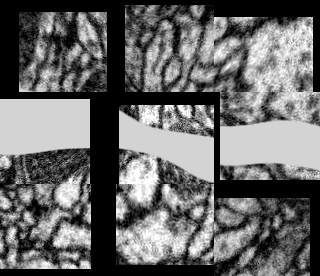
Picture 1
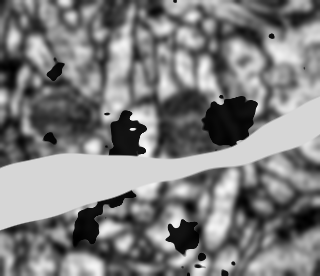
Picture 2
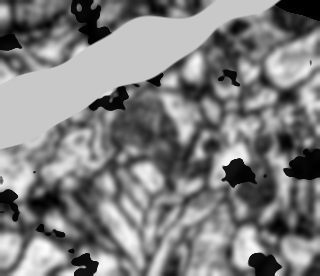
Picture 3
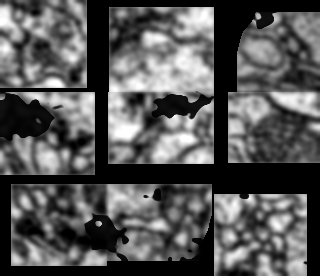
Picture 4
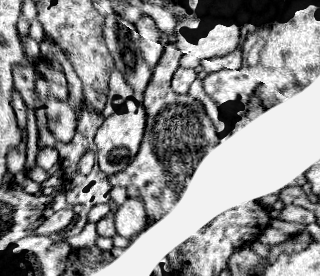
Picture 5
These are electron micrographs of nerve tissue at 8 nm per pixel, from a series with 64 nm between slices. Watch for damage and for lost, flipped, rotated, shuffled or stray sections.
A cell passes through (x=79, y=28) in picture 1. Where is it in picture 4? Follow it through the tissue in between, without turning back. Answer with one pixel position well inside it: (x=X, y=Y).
(x=0, y=15)

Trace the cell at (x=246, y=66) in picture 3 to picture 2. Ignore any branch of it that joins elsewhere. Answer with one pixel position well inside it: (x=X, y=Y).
(x=147, y=267)

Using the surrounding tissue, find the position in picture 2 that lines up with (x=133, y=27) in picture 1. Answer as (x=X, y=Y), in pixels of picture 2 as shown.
(x=89, y=33)

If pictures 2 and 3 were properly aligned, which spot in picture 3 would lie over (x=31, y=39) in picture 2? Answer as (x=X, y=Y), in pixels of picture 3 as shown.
(x=241, y=273)

